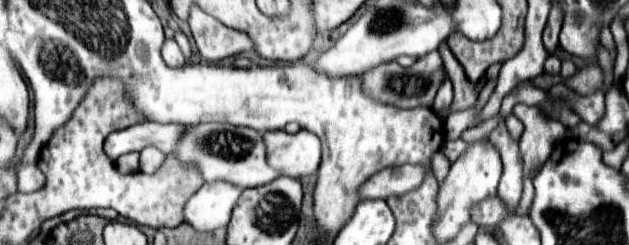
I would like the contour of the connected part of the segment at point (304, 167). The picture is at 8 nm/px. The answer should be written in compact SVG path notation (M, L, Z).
M301 129L295 135L285 131L269 131L267 161L271 161L271 167L289 177L313 175L321 163L321 141L307 129Z

